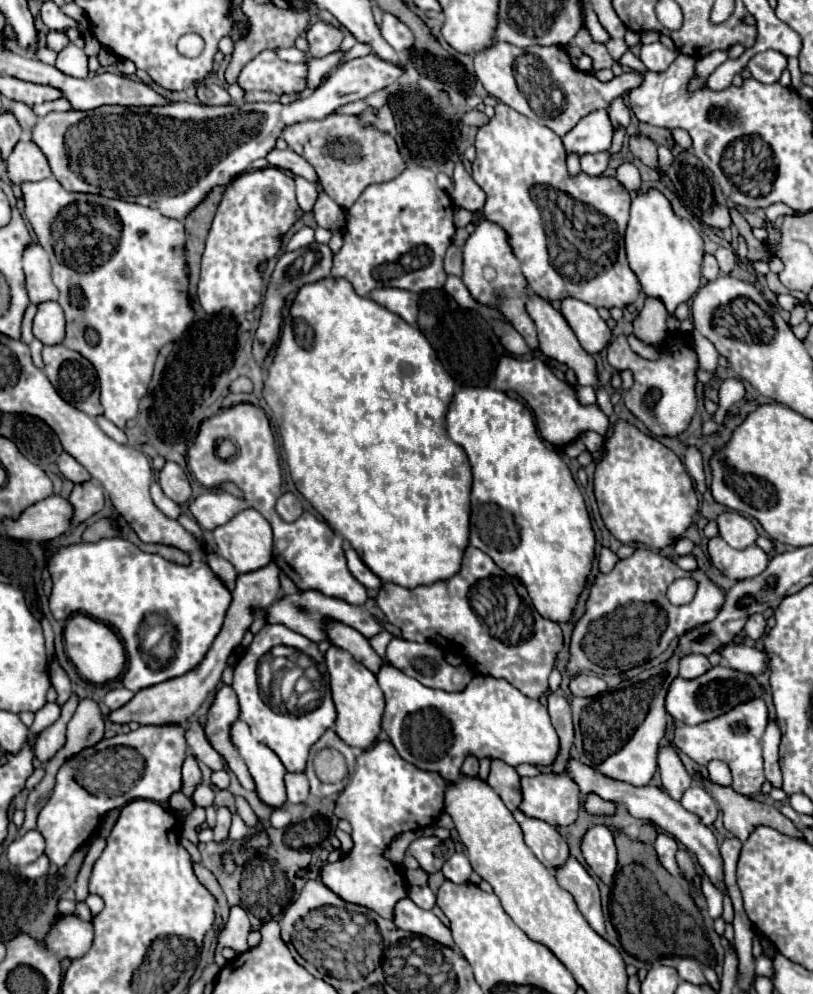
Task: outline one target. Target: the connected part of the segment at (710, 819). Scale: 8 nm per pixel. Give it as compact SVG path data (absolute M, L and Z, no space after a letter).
M692 786L684 792L680 804L696 814L704 826L712 826L718 816L718 804L712 800L712 796L702 786Z

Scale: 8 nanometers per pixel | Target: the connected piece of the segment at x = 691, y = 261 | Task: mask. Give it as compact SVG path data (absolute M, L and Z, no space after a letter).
M650 188L646 192L636 192L632 198L624 246L628 264L638 276L642 292L664 302L670 314L668 328L678 330L680 322L674 320L676 306L692 298L692 294L700 288L700 264L704 256L704 242L700 232L688 220L674 214L672 204L660 190Z

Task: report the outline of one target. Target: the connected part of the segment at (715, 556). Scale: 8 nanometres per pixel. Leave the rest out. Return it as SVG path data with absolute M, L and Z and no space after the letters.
M720 536L710 538L708 542L708 554L712 564L728 578L732 580L746 580L752 576L758 576L766 570L768 566L768 556L762 548L756 544L736 550L728 546Z

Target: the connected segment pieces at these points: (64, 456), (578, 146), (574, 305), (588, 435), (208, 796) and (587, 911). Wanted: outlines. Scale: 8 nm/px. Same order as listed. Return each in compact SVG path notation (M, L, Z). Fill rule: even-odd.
M62 452L60 456L58 456L58 460L56 460L56 464L58 464L58 470L60 470L60 474L64 476L64 478L68 478L68 480L72 480L74 484L82 484L82 482L88 482L88 480L92 480L92 476L90 476L90 472L78 462L78 460L74 460L68 452Z
M592 112L562 136L562 144L566 154L582 156L588 152L606 152L612 142L612 132L608 112Z
M566 298L562 300L560 312L564 314L566 322L574 330L580 346L588 354L600 352L610 342L610 328L600 318L598 310L578 298Z
M584 432L584 434L580 436L580 440L584 442L584 446L586 446L590 452L600 450L602 444L604 444L604 436L600 436L600 434L596 434L596 432Z
M196 786L194 794L192 794L192 804L206 808L206 806L212 806L212 802L214 802L212 788L210 786Z
M570 856L562 866L558 866L554 870L554 876L556 876L558 884L574 896L574 902L576 902L578 910L582 912L582 916L588 920L588 924L600 936L605 936L605 918L602 918L598 884L586 872L586 868L574 856Z

